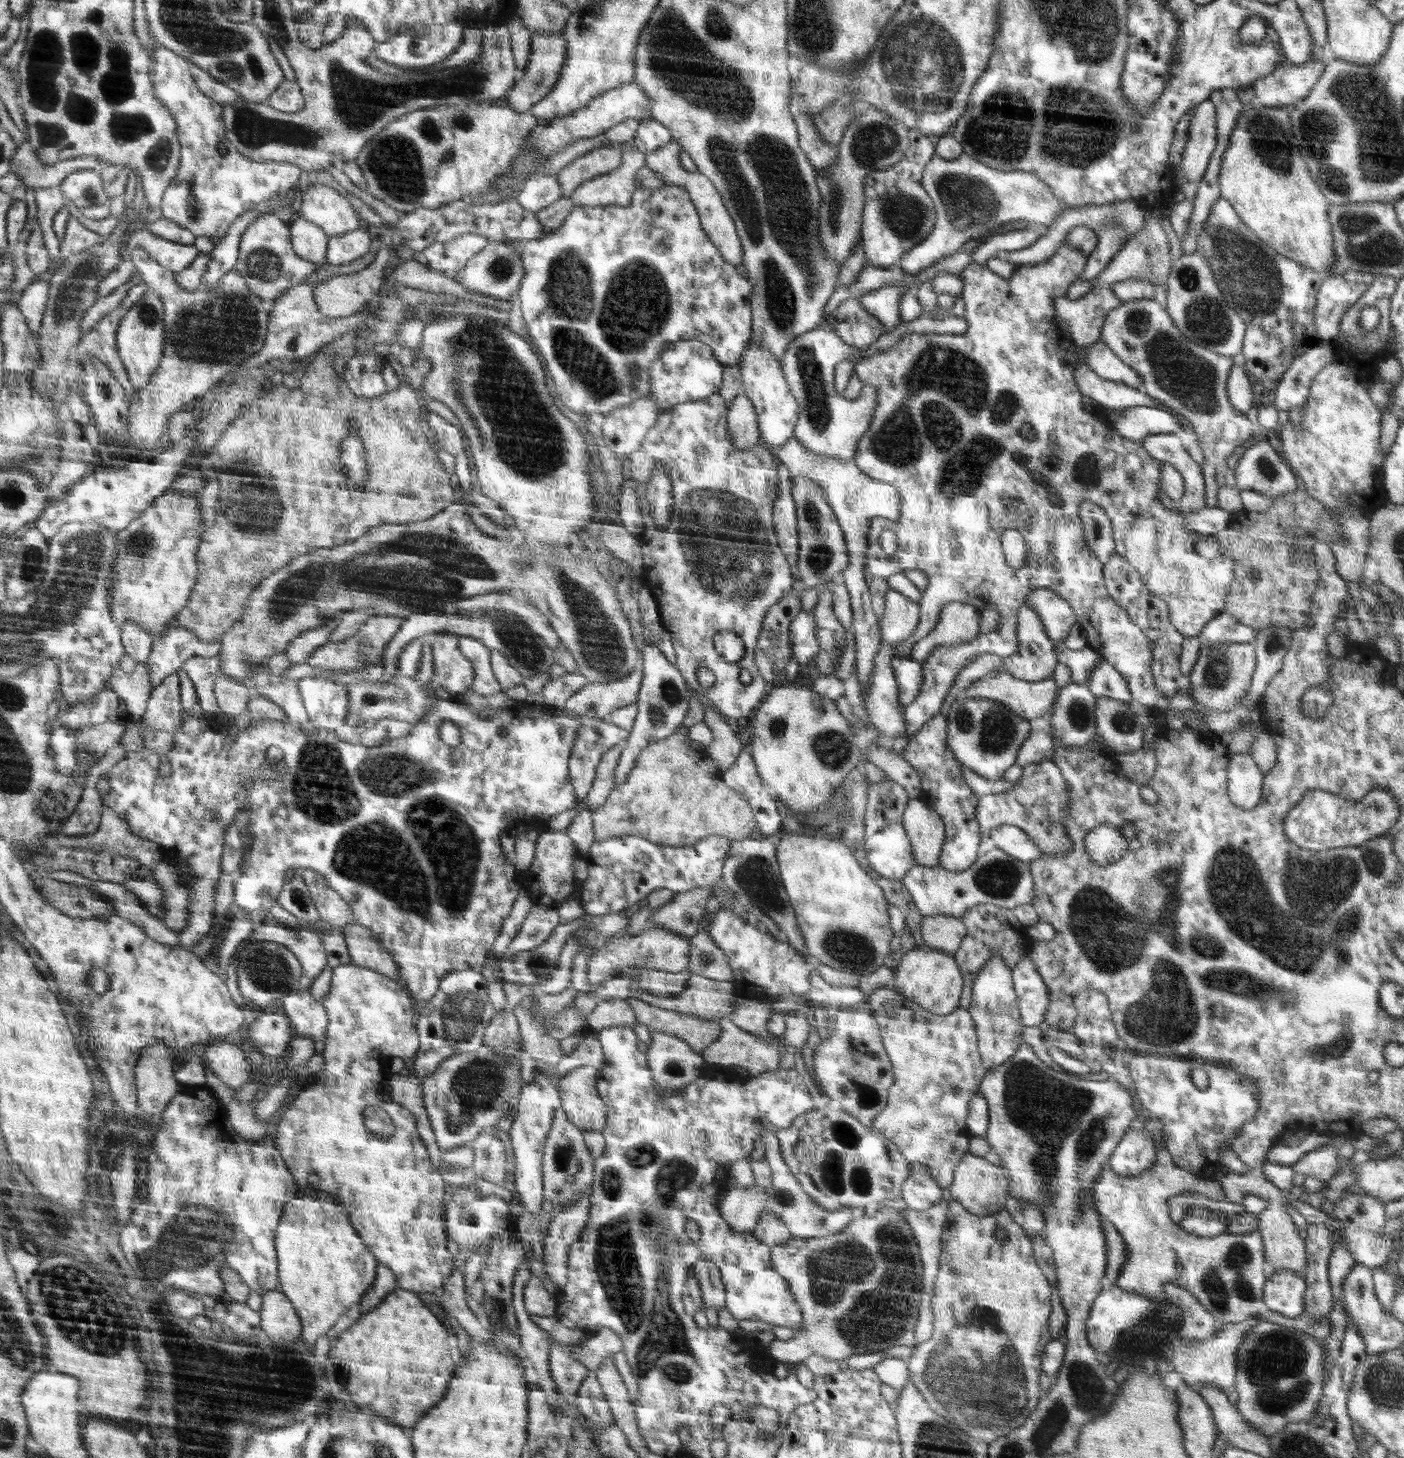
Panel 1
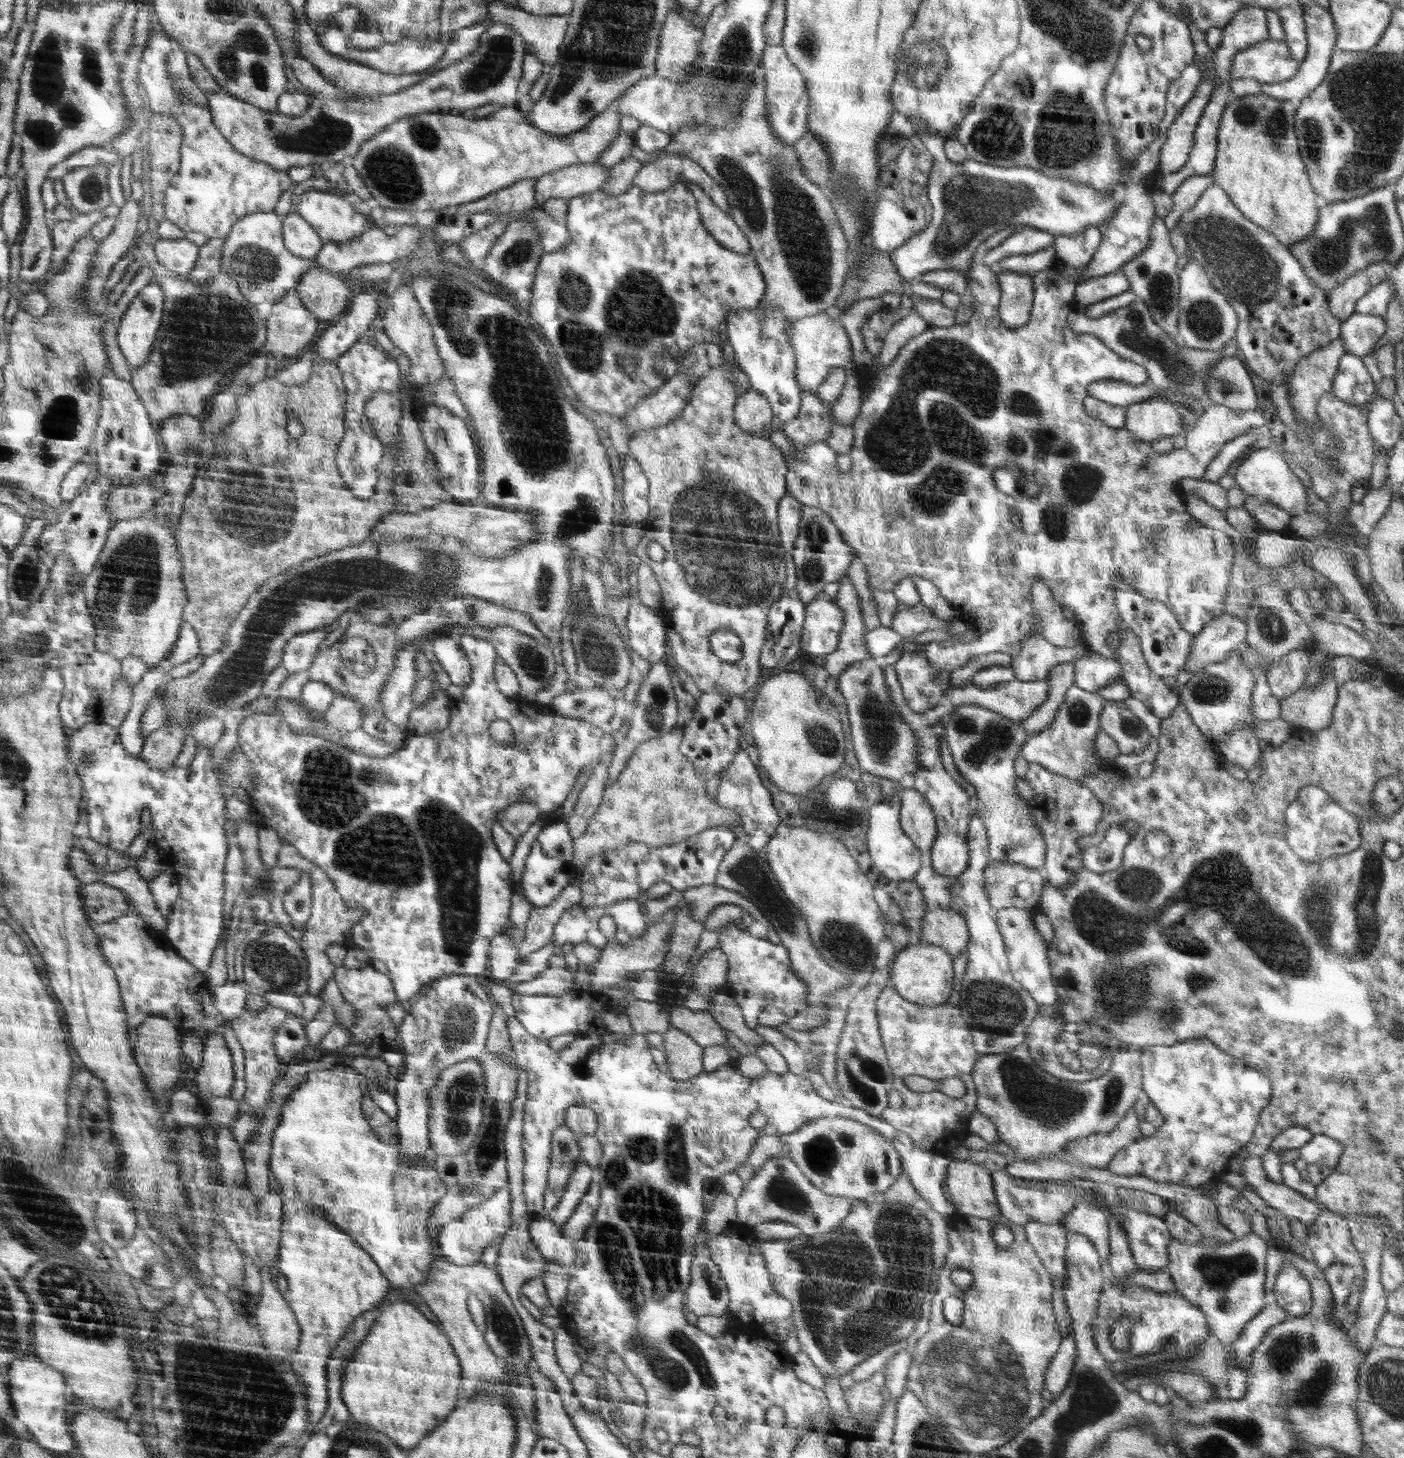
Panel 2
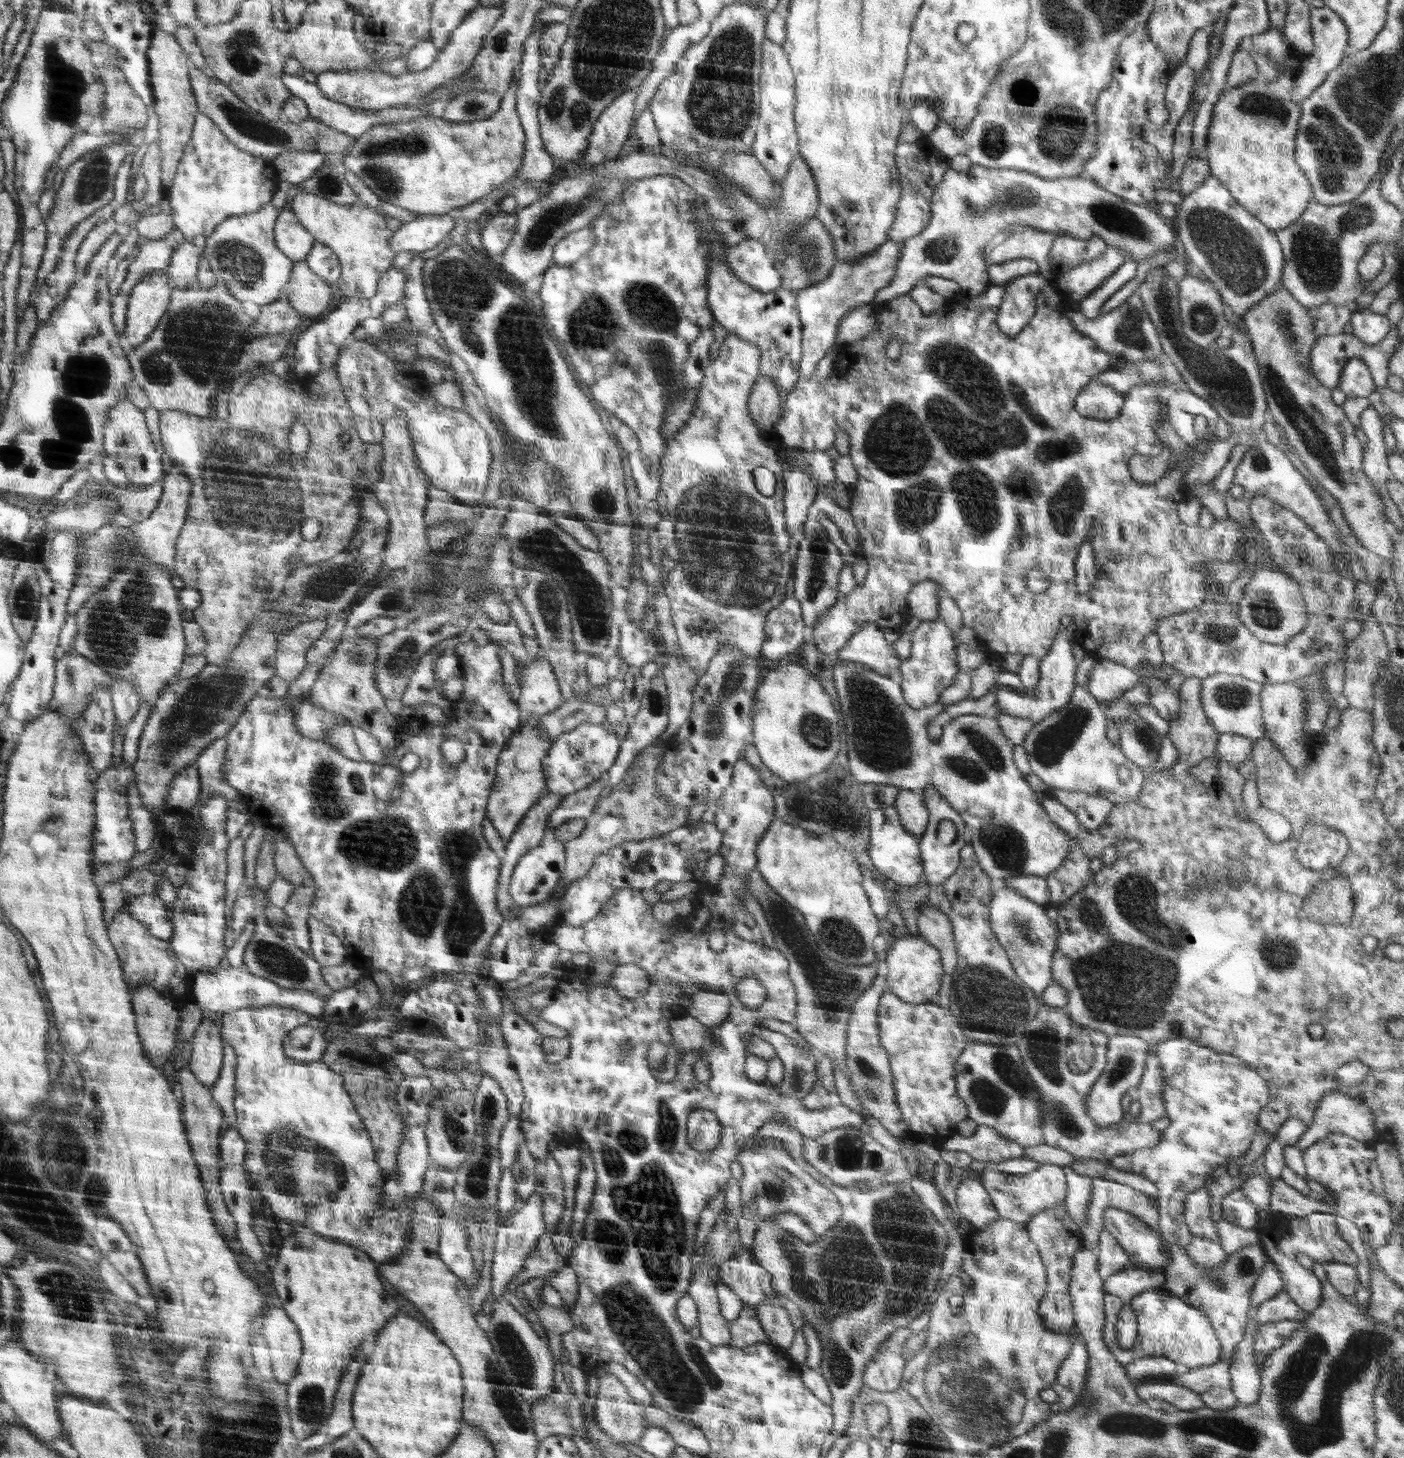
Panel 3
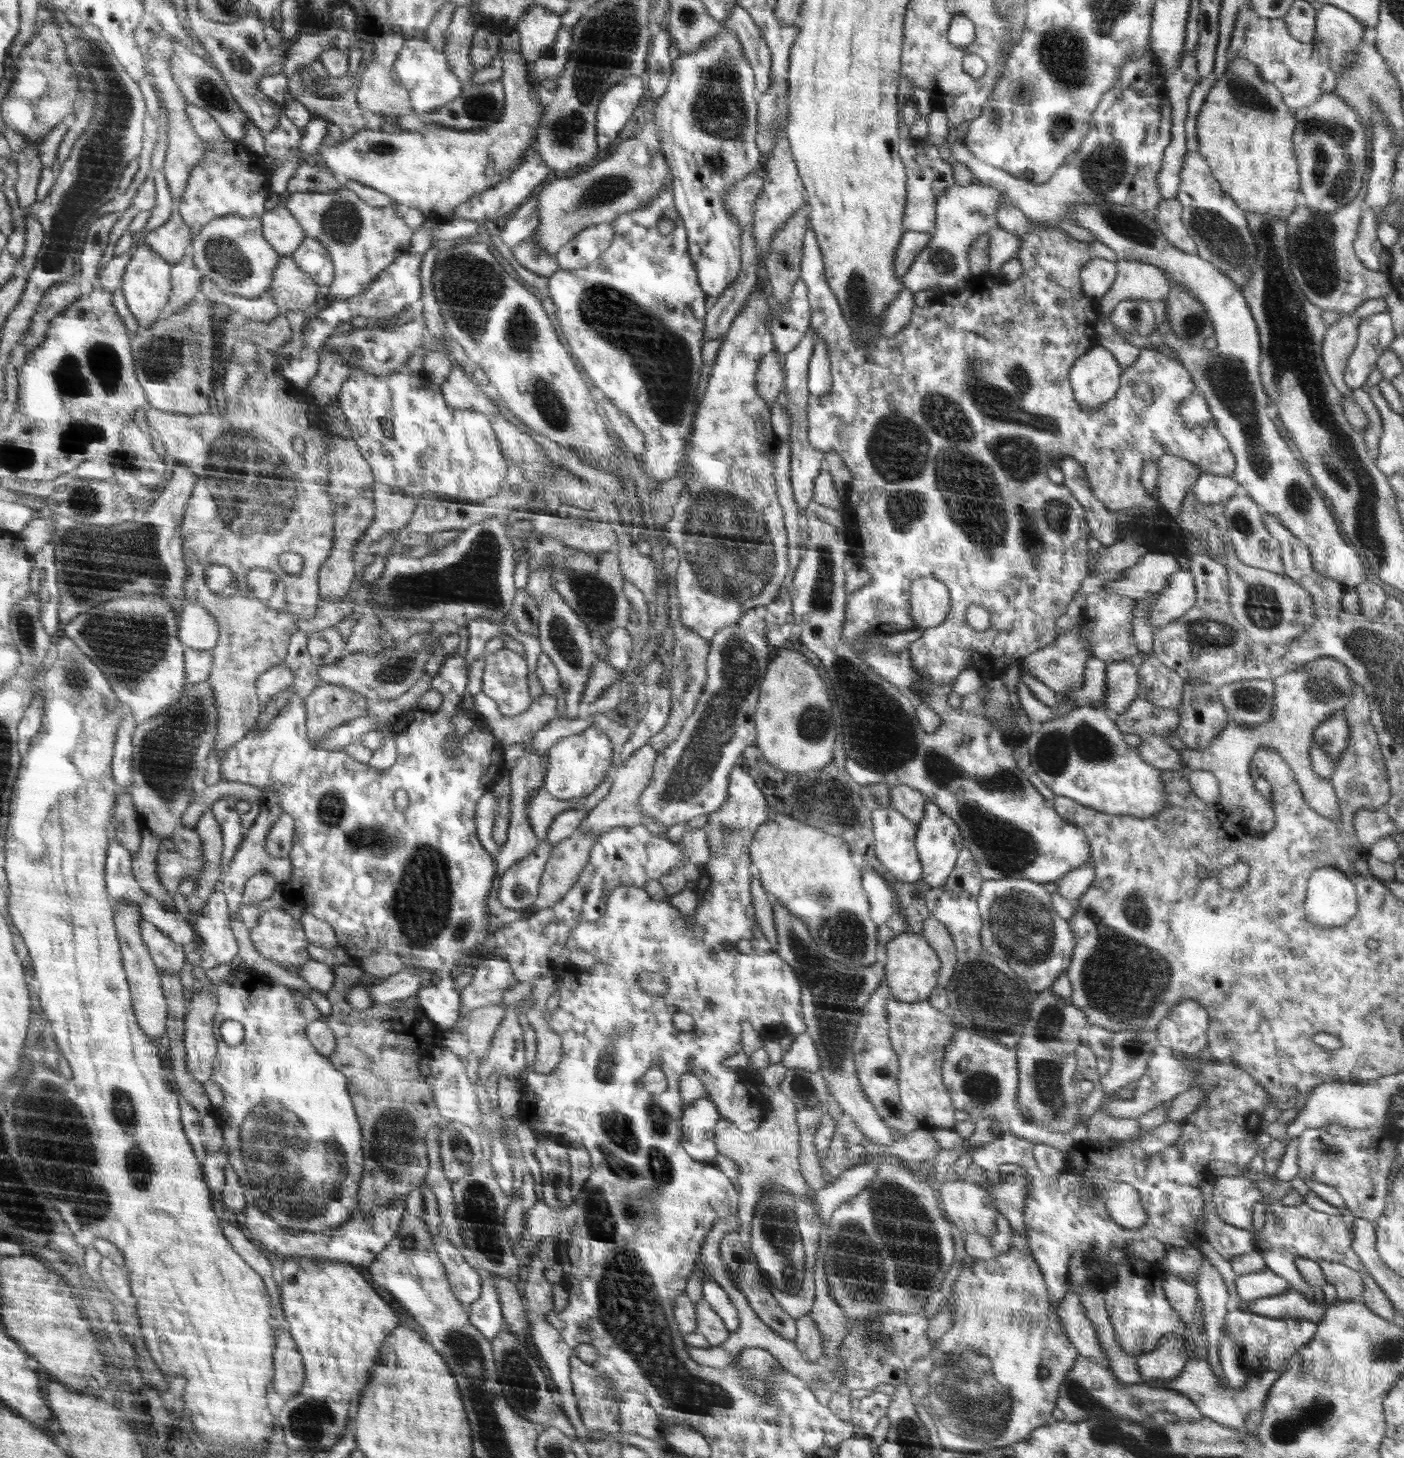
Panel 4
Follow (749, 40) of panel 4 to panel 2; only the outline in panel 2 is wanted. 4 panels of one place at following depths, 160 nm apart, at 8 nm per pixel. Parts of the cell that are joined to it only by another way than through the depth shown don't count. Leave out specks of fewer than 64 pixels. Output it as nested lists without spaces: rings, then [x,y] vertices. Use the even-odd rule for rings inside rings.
[[[781,45],[766,46],[763,52],[764,83],[766,83],[766,107],[768,107],[768,125],[772,127],[774,135],[788,147],[794,147],[808,132],[808,93],[806,81],[798,68],[789,63],[786,51]]]

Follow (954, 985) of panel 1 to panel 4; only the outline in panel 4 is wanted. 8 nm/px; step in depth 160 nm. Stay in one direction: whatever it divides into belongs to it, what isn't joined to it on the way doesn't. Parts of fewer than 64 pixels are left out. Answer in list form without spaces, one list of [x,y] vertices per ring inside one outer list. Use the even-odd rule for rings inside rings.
[[[899,934],[887,942],[882,958],[885,959],[885,981],[894,998],[902,1002],[927,1000],[937,986],[941,960],[922,934]]]

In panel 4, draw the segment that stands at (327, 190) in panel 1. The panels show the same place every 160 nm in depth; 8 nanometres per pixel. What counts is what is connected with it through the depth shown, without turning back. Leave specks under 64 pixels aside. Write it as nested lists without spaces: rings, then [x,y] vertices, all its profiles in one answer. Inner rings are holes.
[[[346,186],[329,193],[291,193],[283,206],[298,219],[308,237],[323,243],[330,252],[335,271],[334,280],[325,288],[330,300],[341,301],[362,294],[376,276],[396,258],[406,254],[411,246],[412,230],[400,216],[403,206],[368,206]]]

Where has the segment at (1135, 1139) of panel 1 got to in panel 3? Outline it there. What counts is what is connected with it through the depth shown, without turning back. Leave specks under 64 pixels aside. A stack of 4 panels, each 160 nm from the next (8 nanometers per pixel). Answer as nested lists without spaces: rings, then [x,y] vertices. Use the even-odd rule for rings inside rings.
[[[1173,1037],[1152,1046],[1158,1056],[1162,1082],[1162,1100],[1165,1114],[1170,1117],[1170,1124],[1161,1132],[1163,1146],[1152,1149],[1138,1149],[1112,1158],[1110,1166],[1115,1170],[1132,1172],[1145,1176],[1158,1189],[1157,1207],[1159,1212],[1160,1234],[1166,1242],[1185,1247],[1193,1237],[1188,1225],[1184,1222],[1185,1198],[1190,1192],[1202,1187],[1206,1177],[1220,1165],[1228,1165],[1246,1154],[1250,1148],[1254,1132],[1258,1128],[1260,1110],[1268,1105],[1270,1094],[1268,1082],[1256,1070],[1249,1068],[1240,1058],[1202,1046],[1190,1038]],[[1107,1208],[1102,1218],[1102,1228],[1128,1253],[1131,1267],[1166,1272],[1169,1253],[1146,1222],[1119,1208]]]

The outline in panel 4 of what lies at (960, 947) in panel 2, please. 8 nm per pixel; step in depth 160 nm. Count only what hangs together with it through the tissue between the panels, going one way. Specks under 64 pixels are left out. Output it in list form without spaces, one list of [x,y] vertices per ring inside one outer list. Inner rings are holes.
[[[928,917],[924,921],[923,931],[920,934],[928,941],[941,960],[937,986],[945,987],[951,981],[957,963],[957,950],[951,934],[946,926],[934,917]]]

